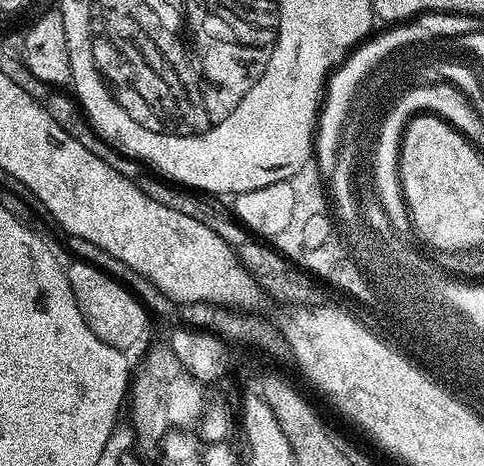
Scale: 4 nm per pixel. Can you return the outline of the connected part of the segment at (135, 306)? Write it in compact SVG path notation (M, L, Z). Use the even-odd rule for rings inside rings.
M76 259L66 269L66 278L72 287L73 298L81 317L89 329L106 346L122 352L131 352L148 329L149 312L130 290L91 263Z

